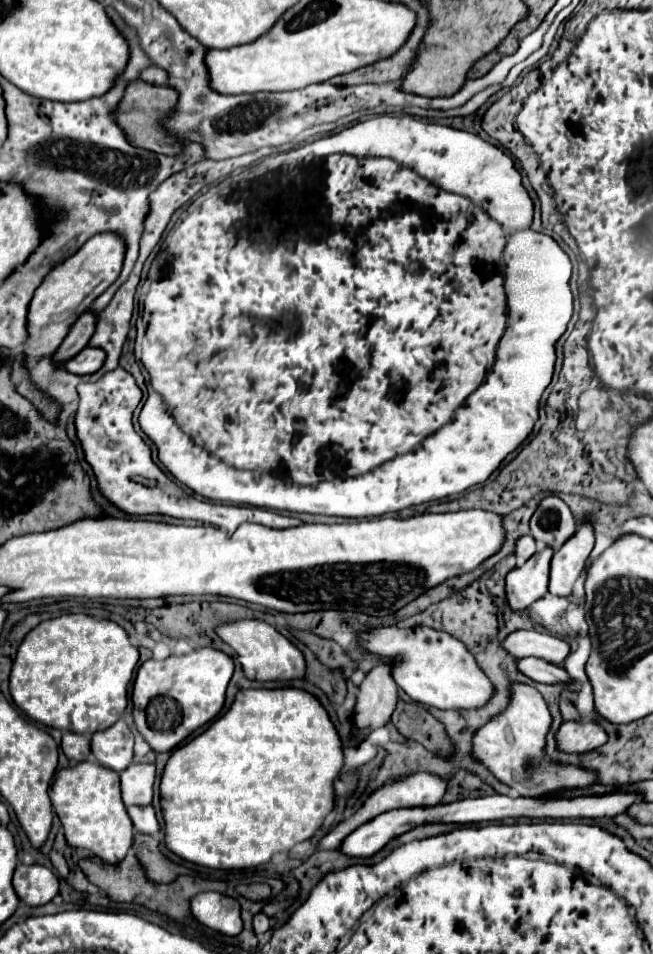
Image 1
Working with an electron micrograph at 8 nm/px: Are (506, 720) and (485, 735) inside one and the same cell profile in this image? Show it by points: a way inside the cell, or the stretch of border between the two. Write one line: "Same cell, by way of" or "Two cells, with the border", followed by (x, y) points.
Same cell, by way of (496, 730)

